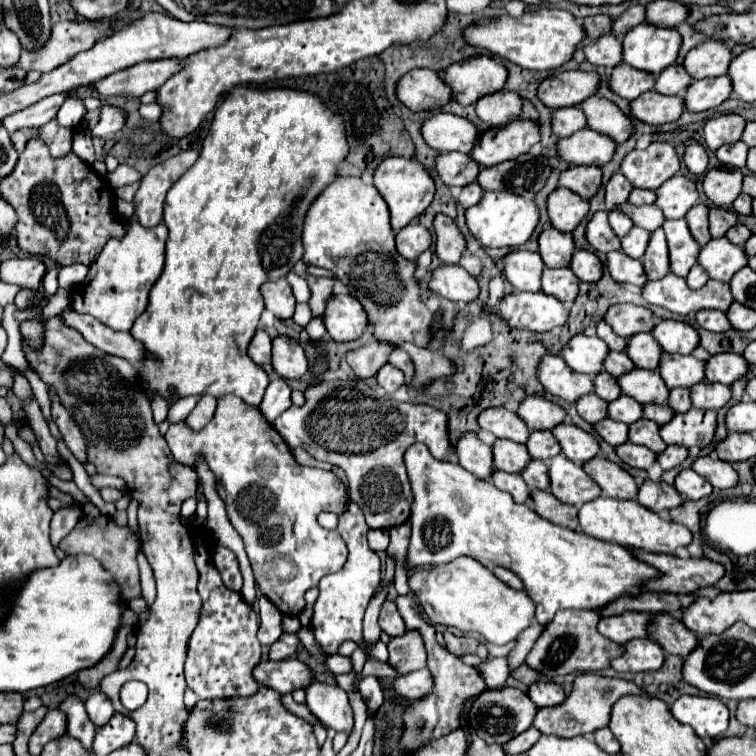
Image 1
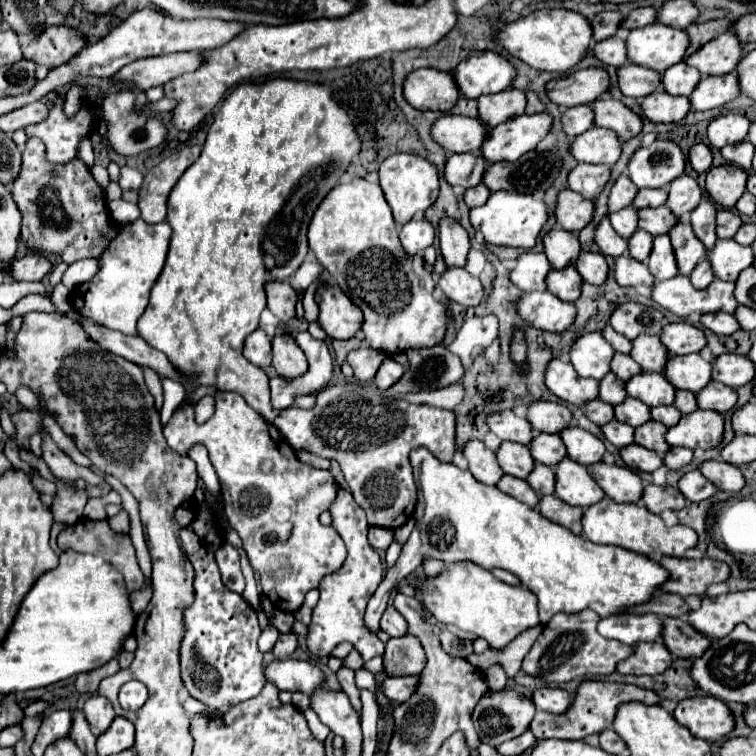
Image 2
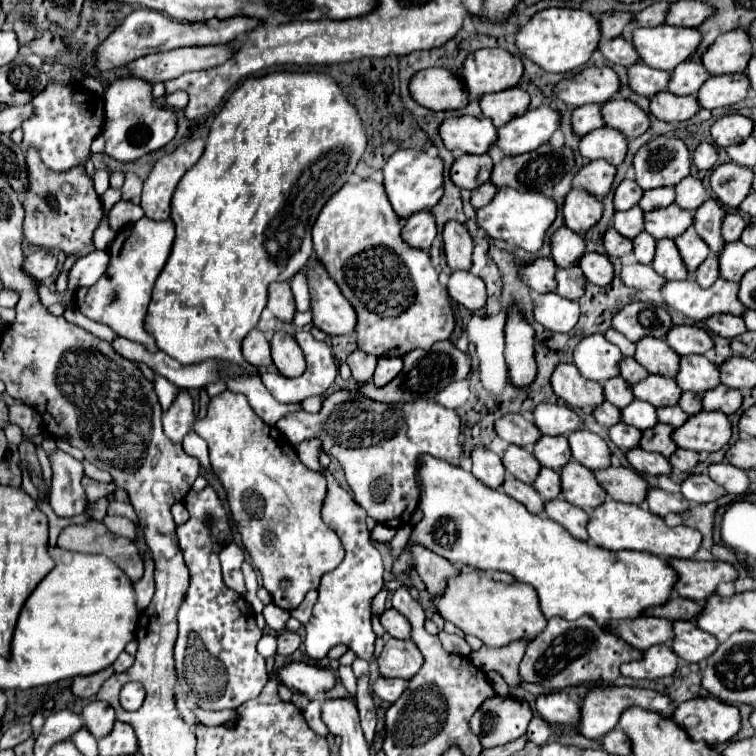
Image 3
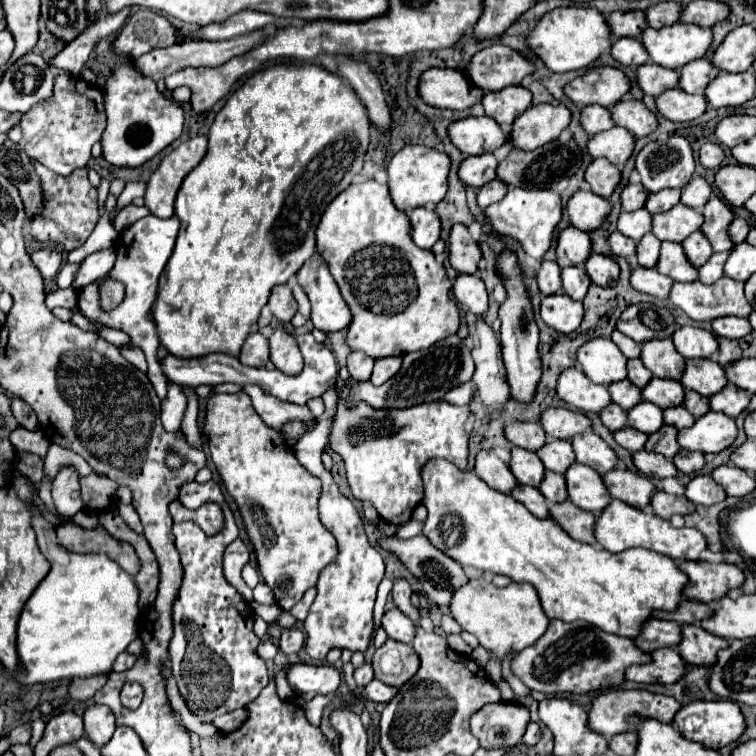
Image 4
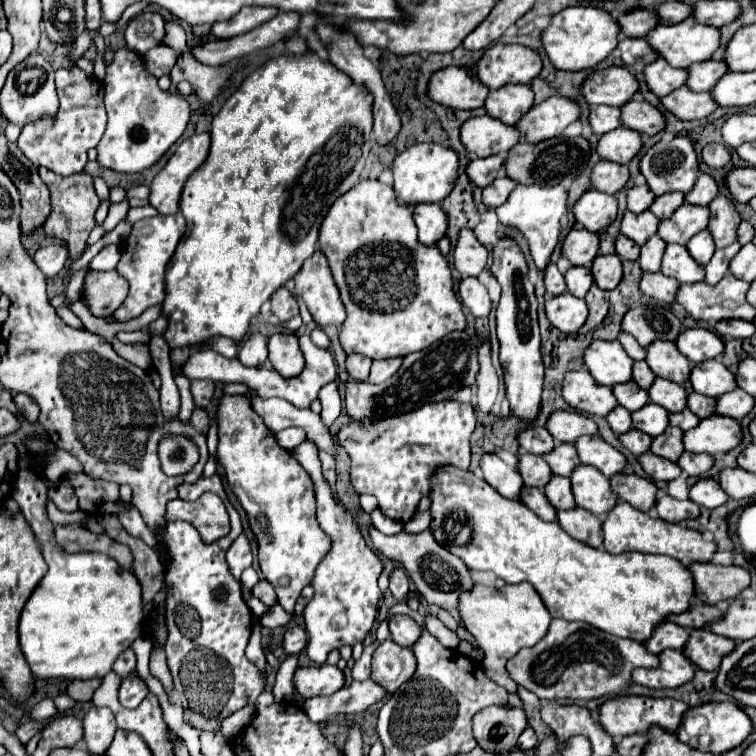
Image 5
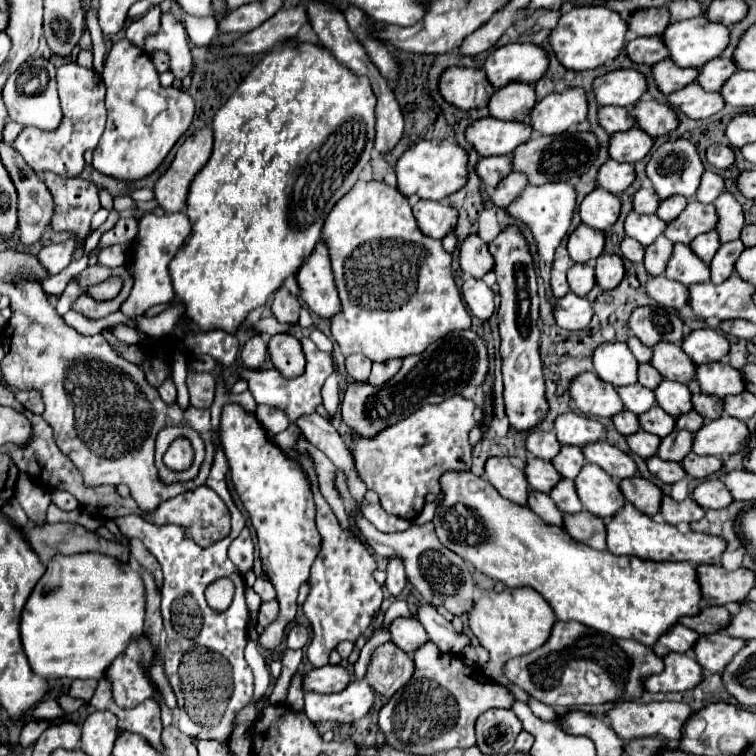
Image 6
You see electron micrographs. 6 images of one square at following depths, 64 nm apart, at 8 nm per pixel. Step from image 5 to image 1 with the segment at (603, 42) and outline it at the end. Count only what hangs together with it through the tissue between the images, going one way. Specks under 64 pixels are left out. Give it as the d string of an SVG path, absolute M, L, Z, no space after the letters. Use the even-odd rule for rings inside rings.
M532 10L520 18L500 16L488 26L470 26L466 32L468 44L484 48L494 56L502 56L526 70L556 70L574 58L578 44L586 38L582 22L566 10Z

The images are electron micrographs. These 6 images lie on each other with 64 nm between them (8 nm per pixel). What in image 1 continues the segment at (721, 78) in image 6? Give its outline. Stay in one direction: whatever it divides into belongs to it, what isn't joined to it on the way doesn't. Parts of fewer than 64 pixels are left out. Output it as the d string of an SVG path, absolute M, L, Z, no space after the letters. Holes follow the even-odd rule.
M682 64L668 66L658 78L654 90L660 94L682 94L692 84L692 76L684 70Z

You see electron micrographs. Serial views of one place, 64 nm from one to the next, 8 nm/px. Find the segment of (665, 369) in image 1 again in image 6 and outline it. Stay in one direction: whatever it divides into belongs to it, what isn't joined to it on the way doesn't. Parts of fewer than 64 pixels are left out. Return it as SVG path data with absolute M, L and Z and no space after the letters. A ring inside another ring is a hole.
M724 362L698 366L698 382L706 394L714 394L720 398L734 396L746 390L744 374Z

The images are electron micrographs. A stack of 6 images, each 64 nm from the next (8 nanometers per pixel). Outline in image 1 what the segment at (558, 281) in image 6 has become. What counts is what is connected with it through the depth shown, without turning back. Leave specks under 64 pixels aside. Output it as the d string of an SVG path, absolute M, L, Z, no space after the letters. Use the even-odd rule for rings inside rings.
M514 250L504 258L504 274L508 282L516 290L528 290L528 292L538 292L540 290L540 278L544 270L542 256L538 252L528 252L528 250Z

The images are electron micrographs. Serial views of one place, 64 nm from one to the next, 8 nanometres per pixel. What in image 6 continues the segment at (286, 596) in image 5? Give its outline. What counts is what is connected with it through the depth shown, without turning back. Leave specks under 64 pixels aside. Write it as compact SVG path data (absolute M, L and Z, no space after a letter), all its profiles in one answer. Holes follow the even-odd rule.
M224 406L220 430L232 482L250 514L252 526L256 528L262 570L274 584L276 600L280 604L280 612L274 622L280 632L258 632L258 644L264 650L274 652L284 638L282 630L296 616L298 588L308 580L310 566L314 564L314 556L320 550L320 534L314 522L316 506L302 468L268 440L266 430L262 424L258 424L254 414L248 414L242 406Z

